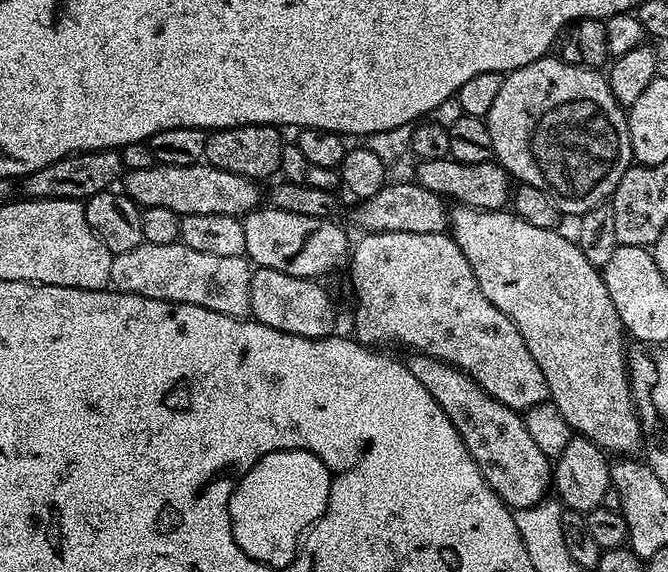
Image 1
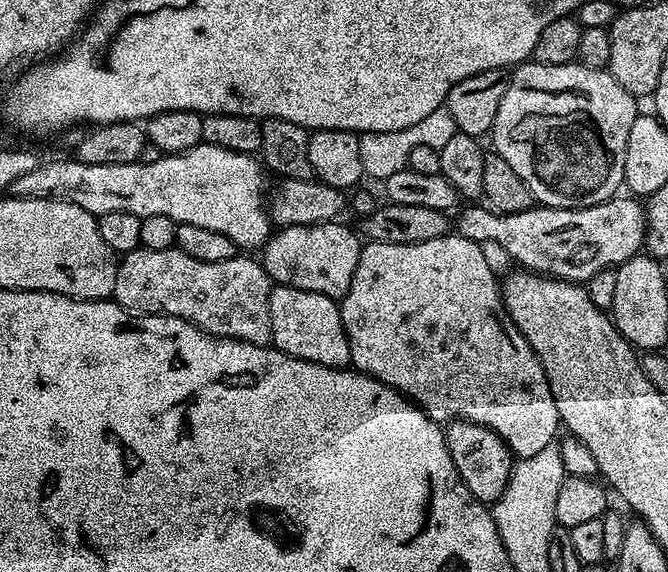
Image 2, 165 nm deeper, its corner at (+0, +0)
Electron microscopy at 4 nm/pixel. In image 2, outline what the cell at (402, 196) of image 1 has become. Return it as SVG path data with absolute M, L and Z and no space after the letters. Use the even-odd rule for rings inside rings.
M615 196L607 200L604 203L599 203L598 206L590 206L584 208L546 208L543 206L534 206L528 211L519 211L518 214L506 215L504 213L497 213L492 211L490 208L480 205L480 204L470 204L460 216L458 220L458 228L456 228L457 233L466 238L470 238L471 241L474 241L479 244L486 243L486 240L490 240L498 245L514 260L520 265L523 269L527 271L532 271L539 275L549 275L553 279L568 280L572 283L587 283L587 281L598 272L604 272L611 268L619 267L630 259L630 257L637 255L644 246L644 237L646 235L646 214L645 207L633 197L625 196Z

